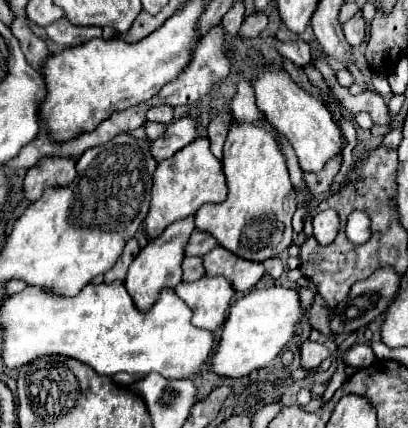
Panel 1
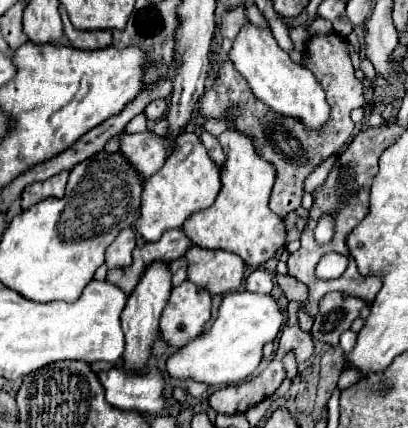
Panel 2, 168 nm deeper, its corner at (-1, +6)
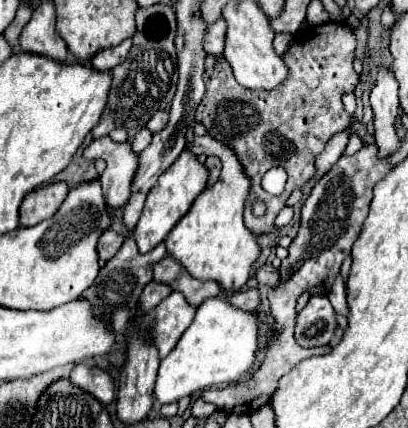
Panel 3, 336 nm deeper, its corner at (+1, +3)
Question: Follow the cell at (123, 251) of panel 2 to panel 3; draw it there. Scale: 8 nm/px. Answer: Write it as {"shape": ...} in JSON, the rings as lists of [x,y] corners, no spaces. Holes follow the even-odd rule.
{"shape":[[[112,229],[102,233],[102,239],[98,241],[98,255],[100,255],[100,259],[104,259],[104,261],[112,259],[112,255],[116,255],[116,251],[122,247],[122,243],[124,243],[124,235],[114,233]]]}

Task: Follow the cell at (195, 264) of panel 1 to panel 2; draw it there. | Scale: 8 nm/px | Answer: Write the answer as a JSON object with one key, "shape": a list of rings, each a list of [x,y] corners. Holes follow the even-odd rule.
{"shape":[[[182,256],[174,262],[170,262],[170,270],[172,270],[172,284],[178,286],[188,278],[188,260]]]}

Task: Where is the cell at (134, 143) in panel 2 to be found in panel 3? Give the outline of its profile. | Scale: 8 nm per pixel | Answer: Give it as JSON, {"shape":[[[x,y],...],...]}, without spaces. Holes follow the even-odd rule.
{"shape":[[[110,137],[94,139],[84,151],[84,159],[104,159],[108,165],[100,177],[104,201],[110,209],[120,209],[128,201],[132,175],[136,171],[136,153],[130,151],[130,143],[114,143]]]}

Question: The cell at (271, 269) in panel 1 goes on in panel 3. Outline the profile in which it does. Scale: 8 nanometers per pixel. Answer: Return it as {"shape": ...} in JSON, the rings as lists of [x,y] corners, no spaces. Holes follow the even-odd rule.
{"shape":[[[248,289],[248,291],[238,291],[230,297],[230,305],[242,311],[256,311],[260,305],[260,291],[258,289]]]}

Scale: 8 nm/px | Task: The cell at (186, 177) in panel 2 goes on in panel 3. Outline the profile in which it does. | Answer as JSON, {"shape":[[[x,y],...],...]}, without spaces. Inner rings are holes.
{"shape":[[[182,151],[182,155],[176,159],[176,163],[172,163],[170,169],[160,175],[158,183],[148,191],[142,217],[134,229],[134,241],[136,241],[140,253],[148,253],[158,243],[164,241],[164,237],[172,231],[172,227],[188,213],[194,199],[204,191],[206,179],[208,179],[206,167],[200,165],[198,159],[190,151]]]}

